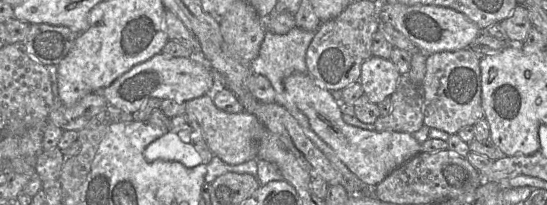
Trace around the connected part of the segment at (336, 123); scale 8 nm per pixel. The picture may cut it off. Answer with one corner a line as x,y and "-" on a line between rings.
308,72
294,73
286,77
284,79
284,88
297,108
308,118
312,130
333,149
345,166
369,188
375,188
393,170
421,152
421,144
410,133
369,131
346,124
342,120
339,102
333,98
329,90
321,87

